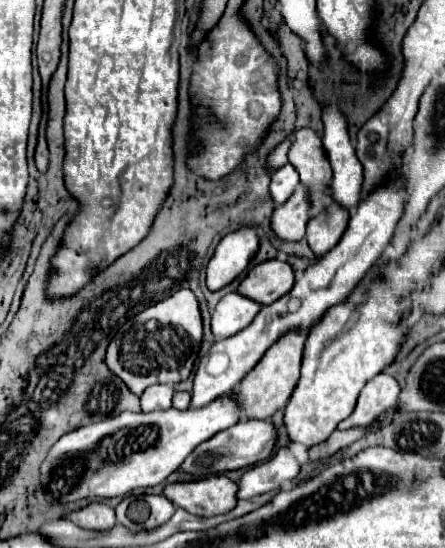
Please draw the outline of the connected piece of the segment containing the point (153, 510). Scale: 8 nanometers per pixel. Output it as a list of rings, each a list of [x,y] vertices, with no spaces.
[[[144,494],[144,500],[148,502],[148,518],[144,522],[132,522],[126,514],[118,518],[120,524],[124,524],[126,528],[130,528],[132,532],[138,530],[148,530],[148,528],[156,528],[160,524],[164,524],[166,520],[170,520],[170,516],[174,514],[174,504],[170,500],[166,500],[166,496],[156,496],[156,494]]]

